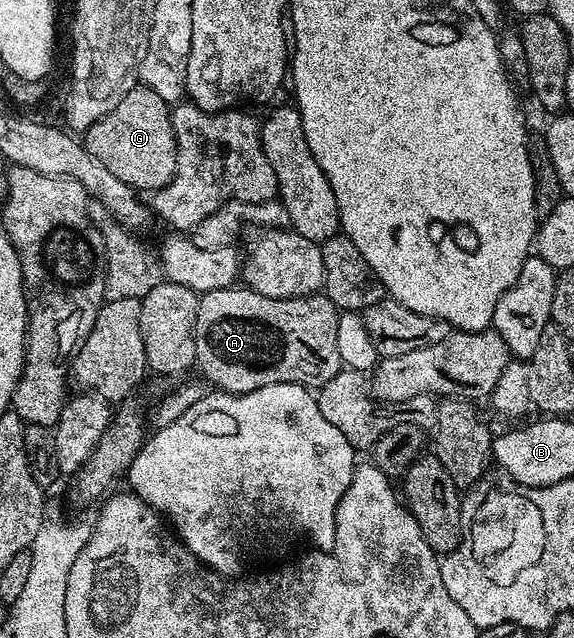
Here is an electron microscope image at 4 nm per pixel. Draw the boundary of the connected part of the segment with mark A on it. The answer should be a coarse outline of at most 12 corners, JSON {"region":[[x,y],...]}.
{"region":[[210,290],[197,370],[225,394],[344,369],[323,292]]}

